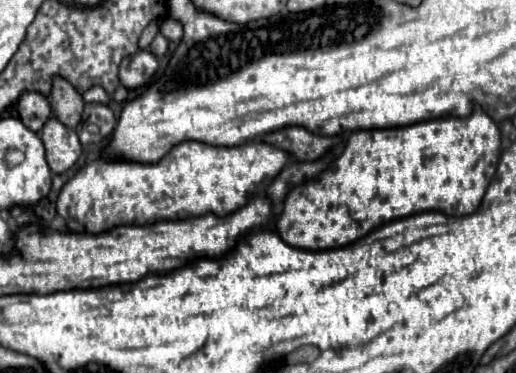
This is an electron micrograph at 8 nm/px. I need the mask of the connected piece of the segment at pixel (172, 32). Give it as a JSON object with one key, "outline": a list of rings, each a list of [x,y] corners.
{"outline":[[[168,19],[166,25],[162,25],[160,33],[162,33],[164,37],[168,37],[168,41],[174,41],[174,43],[178,43],[178,41],[182,39],[182,29],[180,29],[180,25],[176,25],[176,21],[172,21],[172,19]]]}

